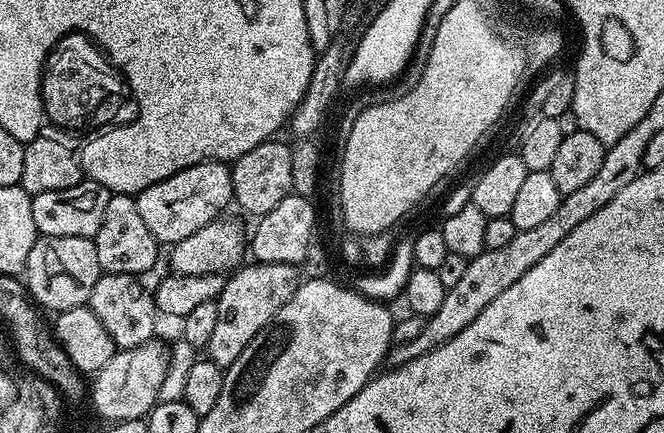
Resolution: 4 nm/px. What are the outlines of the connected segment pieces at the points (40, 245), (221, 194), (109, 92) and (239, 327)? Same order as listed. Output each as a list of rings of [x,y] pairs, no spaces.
[[[37,235],[34,246],[26,258],[23,279],[28,279],[26,291],[41,309],[49,308],[52,314],[59,314],[71,308],[87,305],[90,290],[101,276],[98,266],[96,241],[91,236],[62,238],[61,236]]]
[[[203,160],[201,164],[178,170],[178,174],[170,174],[170,178],[162,178],[162,182],[154,182],[154,186],[146,186],[135,197],[138,214],[142,214],[150,234],[161,245],[171,246],[182,242],[182,238],[190,238],[194,230],[202,230],[202,226],[223,213],[220,211],[227,204],[233,203],[232,169],[218,160]]]
[[[64,28],[40,56],[40,68],[36,68],[36,100],[40,100],[41,124],[36,124],[36,136],[54,138],[62,146],[72,149],[81,160],[88,152],[88,144],[112,136],[112,132],[124,132],[124,128],[136,128],[140,116],[144,116],[144,104],[132,88],[124,64],[112,56],[108,44],[100,44],[88,28]]]
[[[248,262],[237,267],[225,279],[224,289],[215,299],[218,319],[206,349],[207,359],[213,360],[219,368],[227,370],[236,361],[238,354],[242,354],[242,350],[250,346],[253,338],[272,323],[274,314],[278,314],[278,310],[282,310],[282,306],[286,306],[288,299],[296,293],[298,287],[296,272],[297,265],[278,262],[269,264]]]

